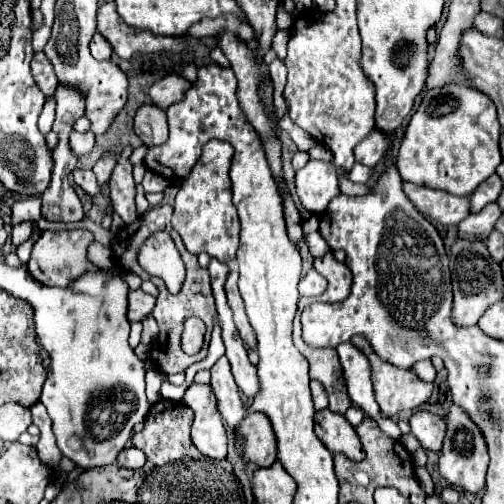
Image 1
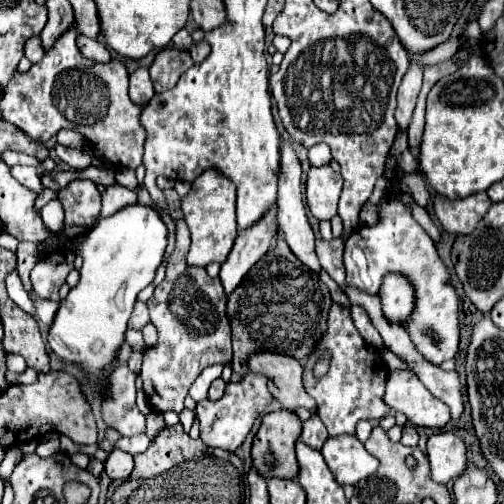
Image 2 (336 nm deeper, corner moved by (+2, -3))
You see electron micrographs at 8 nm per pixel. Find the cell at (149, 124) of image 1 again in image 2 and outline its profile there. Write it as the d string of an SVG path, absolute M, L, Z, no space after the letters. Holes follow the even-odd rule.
M137 68L131 74L131 84L129 84L129 96L137 106L149 104L149 100L155 96L153 92L153 82L149 78L149 72L145 68Z

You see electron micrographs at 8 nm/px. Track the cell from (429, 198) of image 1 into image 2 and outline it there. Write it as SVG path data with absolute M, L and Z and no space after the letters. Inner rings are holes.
M477 192L457 200L449 200L437 194L433 200L433 212L437 220L441 222L443 230L451 234L471 234L477 222L489 210L489 206L491 206L491 200L485 192Z

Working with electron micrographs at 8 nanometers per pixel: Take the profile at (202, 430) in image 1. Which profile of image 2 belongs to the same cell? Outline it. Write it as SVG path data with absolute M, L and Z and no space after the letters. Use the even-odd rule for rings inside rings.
M249 374L239 384L229 382L223 398L219 398L217 402L211 402L211 400L197 402L195 414L199 416L199 424L201 424L201 436L199 438L207 446L235 452L243 444L245 436L249 434L255 418L261 412L265 412L265 408L271 404L271 400L273 400L273 396L267 390L267 378L261 374Z

